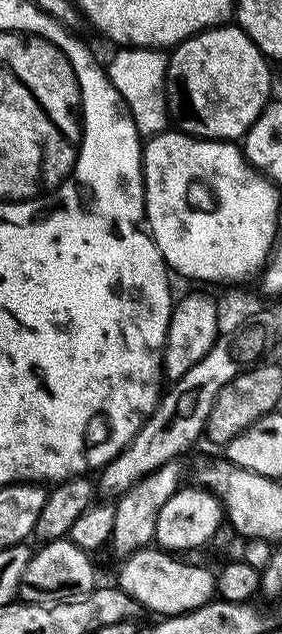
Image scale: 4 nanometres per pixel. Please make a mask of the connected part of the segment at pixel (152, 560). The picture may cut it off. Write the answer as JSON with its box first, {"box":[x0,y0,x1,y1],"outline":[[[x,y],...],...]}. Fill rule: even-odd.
{"box":[116,545,215,617],"outline":[[[150,545],[140,548],[131,555],[124,556],[121,572],[116,582],[122,591],[132,595],[133,600],[142,608],[154,611],[154,616],[168,617],[182,615],[184,611],[194,611],[210,602],[215,595],[215,575],[205,567],[196,567],[193,563],[184,563],[181,559],[172,559],[170,552]]]}

